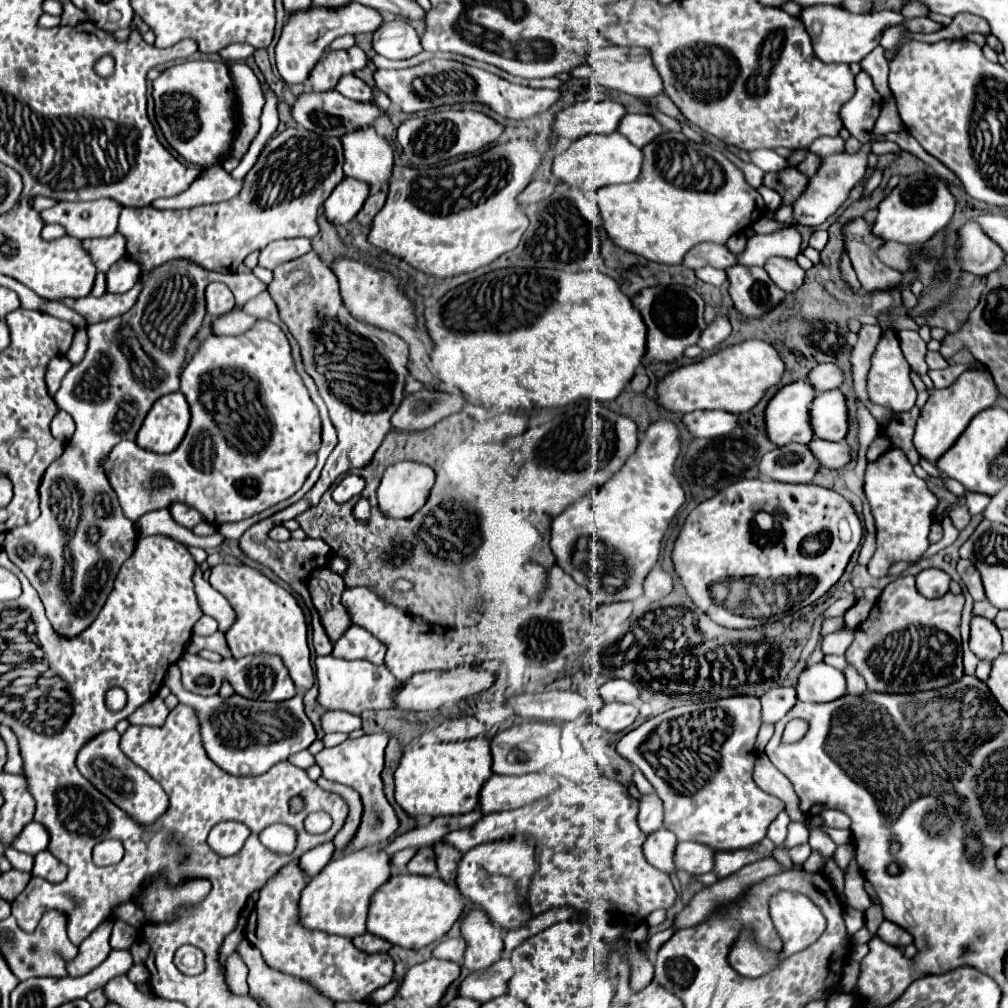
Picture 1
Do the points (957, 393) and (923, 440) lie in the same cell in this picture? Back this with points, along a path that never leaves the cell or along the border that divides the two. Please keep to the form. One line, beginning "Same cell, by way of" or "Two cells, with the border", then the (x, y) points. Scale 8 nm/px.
Same cell, by way of (927, 434)

